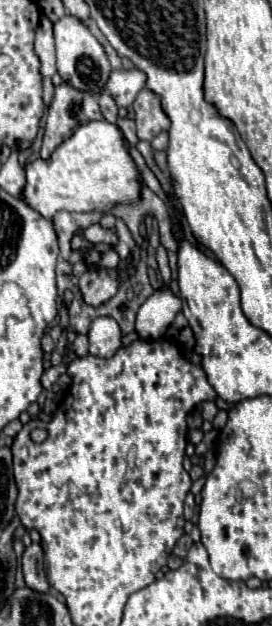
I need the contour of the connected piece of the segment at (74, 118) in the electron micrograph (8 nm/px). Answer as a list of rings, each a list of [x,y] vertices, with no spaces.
[[[62,83],[54,91],[54,99],[48,107],[46,131],[42,141],[42,159],[48,159],[52,151],[66,141],[80,125],[102,119],[98,101],[90,93],[80,93],[68,83]]]

